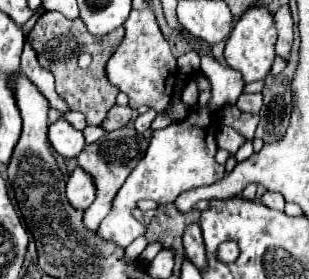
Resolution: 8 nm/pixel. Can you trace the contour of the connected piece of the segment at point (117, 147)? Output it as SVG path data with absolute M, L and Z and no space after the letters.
M130 124L120 128L120 130L114 130L114 132L108 132L106 136L102 136L98 142L94 144L88 144L82 154L78 156L78 168L82 168L94 182L96 186L96 200L84 210L84 216L82 216L82 222L88 230L98 230L102 218L108 214L110 210L110 204L112 204L112 198L116 196L118 188L124 184L124 180L128 178L128 174L136 168L138 164L138 158L144 156L148 148L148 140L144 136L140 136Z

